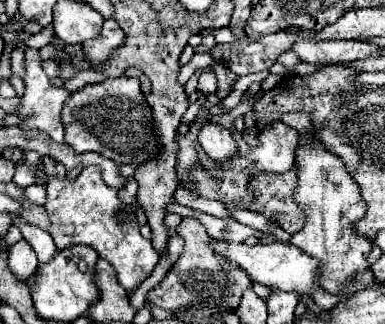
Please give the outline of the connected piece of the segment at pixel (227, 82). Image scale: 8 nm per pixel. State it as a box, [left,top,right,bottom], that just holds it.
[213,63,239,99]

